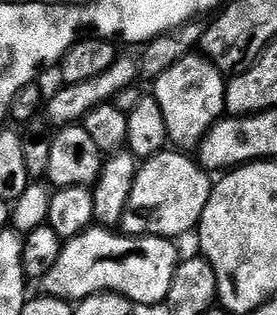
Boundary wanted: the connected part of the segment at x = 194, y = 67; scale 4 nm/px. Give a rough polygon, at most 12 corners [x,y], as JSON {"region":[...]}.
{"region":[[200,54],[152,81],[169,144],[193,150],[227,112],[227,80]]}

